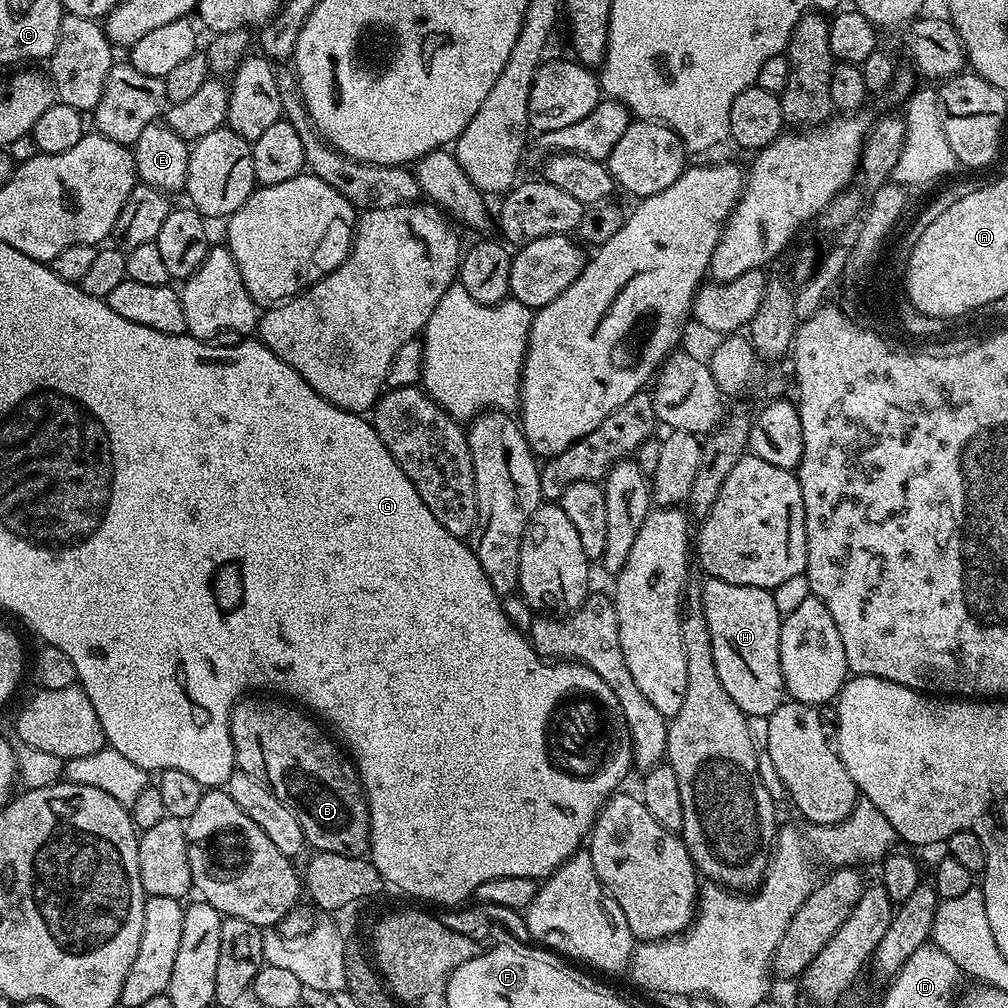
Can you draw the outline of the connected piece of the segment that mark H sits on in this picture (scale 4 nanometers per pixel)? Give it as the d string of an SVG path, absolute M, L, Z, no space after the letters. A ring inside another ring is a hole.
M705 579L704 588L702 587L702 599L704 602L704 613L706 614L706 622L710 630L710 642L714 650L714 666L718 666L718 678L722 678L722 686L726 690L726 694L730 694L730 698L734 698L736 705L743 710L745 716L751 718L753 716L772 716L774 710L778 710L780 704L785 703L786 689L784 687L784 679L782 678L782 666L780 665L780 622L782 619L782 611L776 605L776 600L771 591L767 588L759 588L758 586L742 586L734 582L726 582L725 580Z

